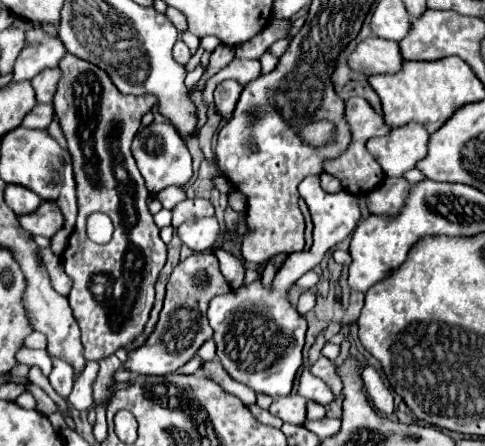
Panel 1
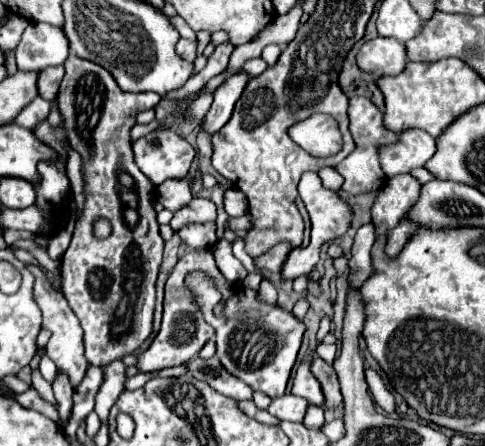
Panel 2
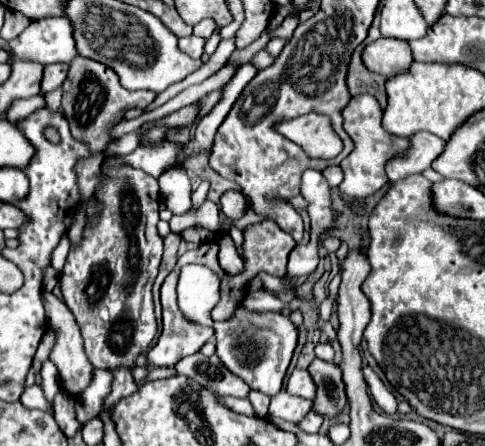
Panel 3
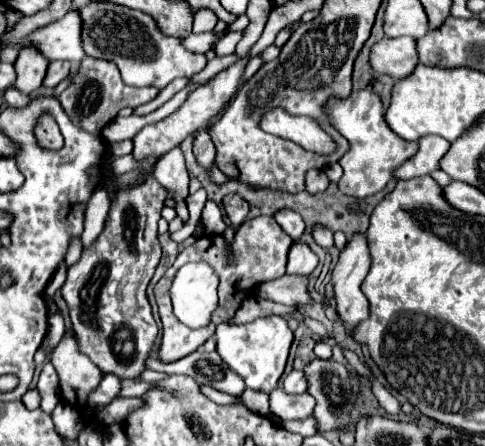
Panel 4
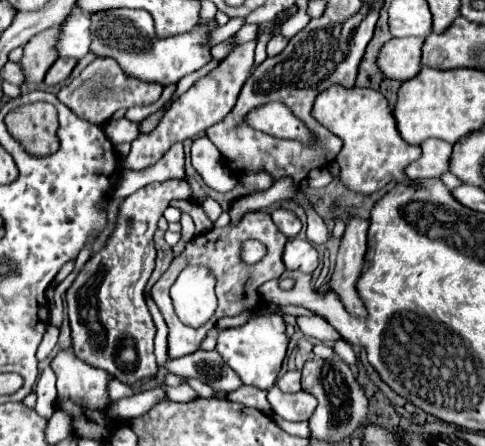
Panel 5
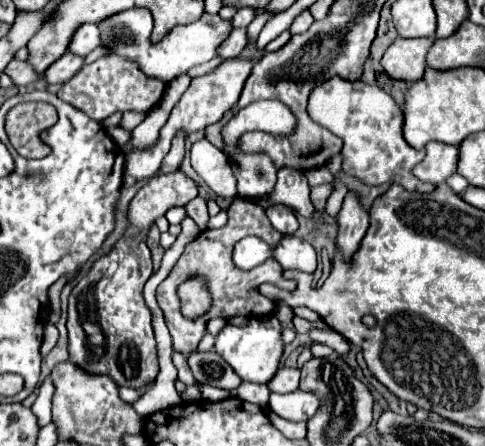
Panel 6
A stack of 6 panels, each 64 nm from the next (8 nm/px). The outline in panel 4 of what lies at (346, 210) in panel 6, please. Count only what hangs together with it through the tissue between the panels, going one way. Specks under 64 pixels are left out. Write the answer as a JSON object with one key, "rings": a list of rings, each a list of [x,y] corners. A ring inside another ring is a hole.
{"rings":[[[354,234],[340,252],[338,264],[332,270],[332,286],[336,310],[346,326],[356,326],[368,318],[368,300],[360,290],[370,268],[366,234]]]}

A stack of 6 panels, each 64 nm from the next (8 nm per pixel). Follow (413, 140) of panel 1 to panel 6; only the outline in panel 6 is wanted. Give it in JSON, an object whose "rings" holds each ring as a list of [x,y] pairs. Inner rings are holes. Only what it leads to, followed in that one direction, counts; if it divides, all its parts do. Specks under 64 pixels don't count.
{"rings":[[[428,144],[426,158],[416,166],[416,176],[422,182],[442,184],[452,174],[456,174],[458,164],[458,146],[448,144]]]}

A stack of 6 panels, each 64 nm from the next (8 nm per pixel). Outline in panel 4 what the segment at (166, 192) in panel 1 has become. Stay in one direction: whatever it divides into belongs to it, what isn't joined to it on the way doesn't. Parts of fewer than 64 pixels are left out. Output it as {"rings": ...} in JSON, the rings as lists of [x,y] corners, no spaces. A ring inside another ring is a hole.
{"rings":[[[172,148],[168,154],[164,154],[152,168],[152,176],[166,186],[168,190],[176,192],[174,200],[178,202],[176,212],[178,216],[188,222],[188,208],[186,208],[186,196],[188,196],[188,172],[184,166],[184,156],[180,148]]]}

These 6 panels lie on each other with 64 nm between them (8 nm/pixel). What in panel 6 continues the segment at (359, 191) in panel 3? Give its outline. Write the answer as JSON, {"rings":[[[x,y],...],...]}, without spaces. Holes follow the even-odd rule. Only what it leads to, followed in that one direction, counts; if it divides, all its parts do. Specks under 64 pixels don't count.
{"rings":[[[334,76],[310,92],[308,116],[344,140],[342,170],[346,174],[374,186],[396,182],[402,184],[408,192],[436,190],[436,186],[420,182],[412,174],[412,168],[426,156],[426,150],[416,150],[404,140],[404,112],[382,88],[364,84],[360,80],[348,82],[340,76]]]}

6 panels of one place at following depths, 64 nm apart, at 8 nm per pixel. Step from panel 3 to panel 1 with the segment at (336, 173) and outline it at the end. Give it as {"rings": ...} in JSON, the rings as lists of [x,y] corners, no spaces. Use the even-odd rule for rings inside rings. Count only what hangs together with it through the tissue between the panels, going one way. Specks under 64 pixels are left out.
{"rings":[[[325,171],[320,174],[320,179],[322,189],[328,193],[337,193],[343,189],[340,180]]]}

